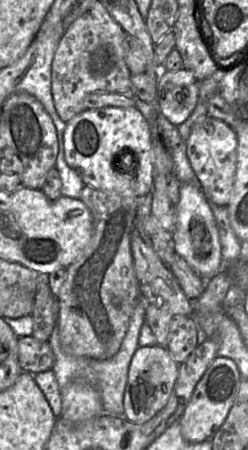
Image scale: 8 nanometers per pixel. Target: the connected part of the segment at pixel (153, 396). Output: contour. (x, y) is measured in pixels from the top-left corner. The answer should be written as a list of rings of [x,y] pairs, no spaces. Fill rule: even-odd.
[[[161,345],[138,347],[129,366],[123,397],[127,420],[143,424],[166,406],[178,378],[179,366],[166,347]]]

